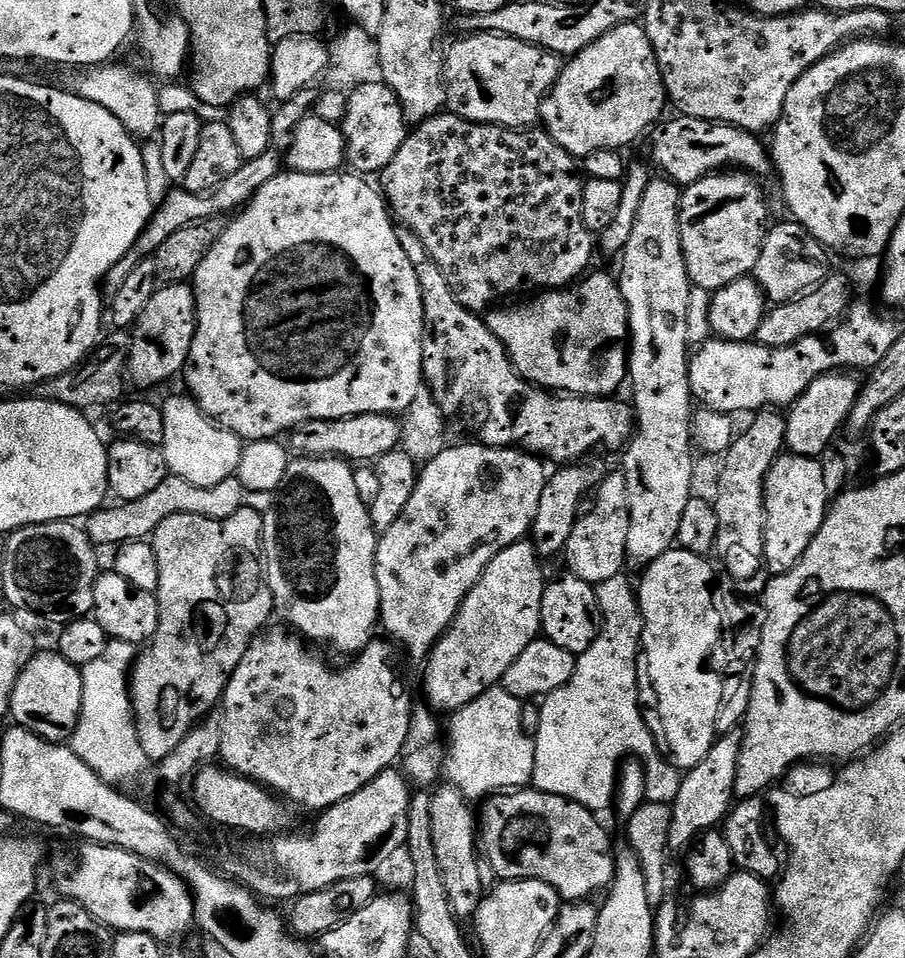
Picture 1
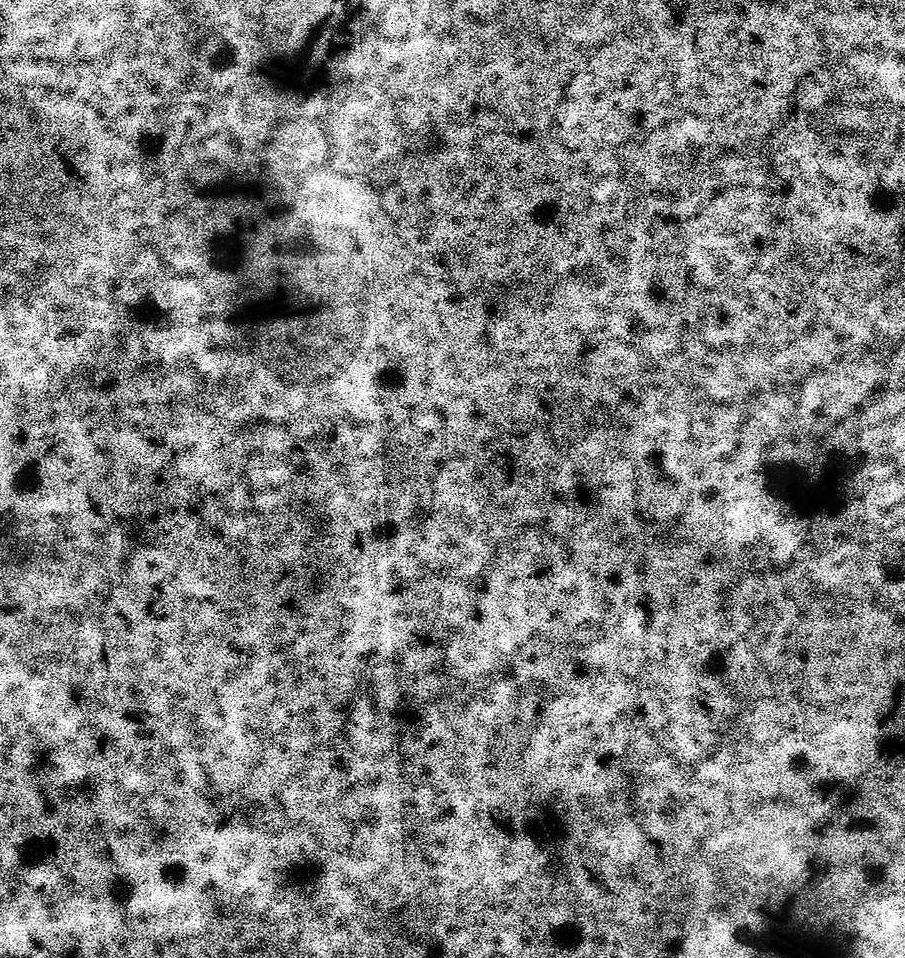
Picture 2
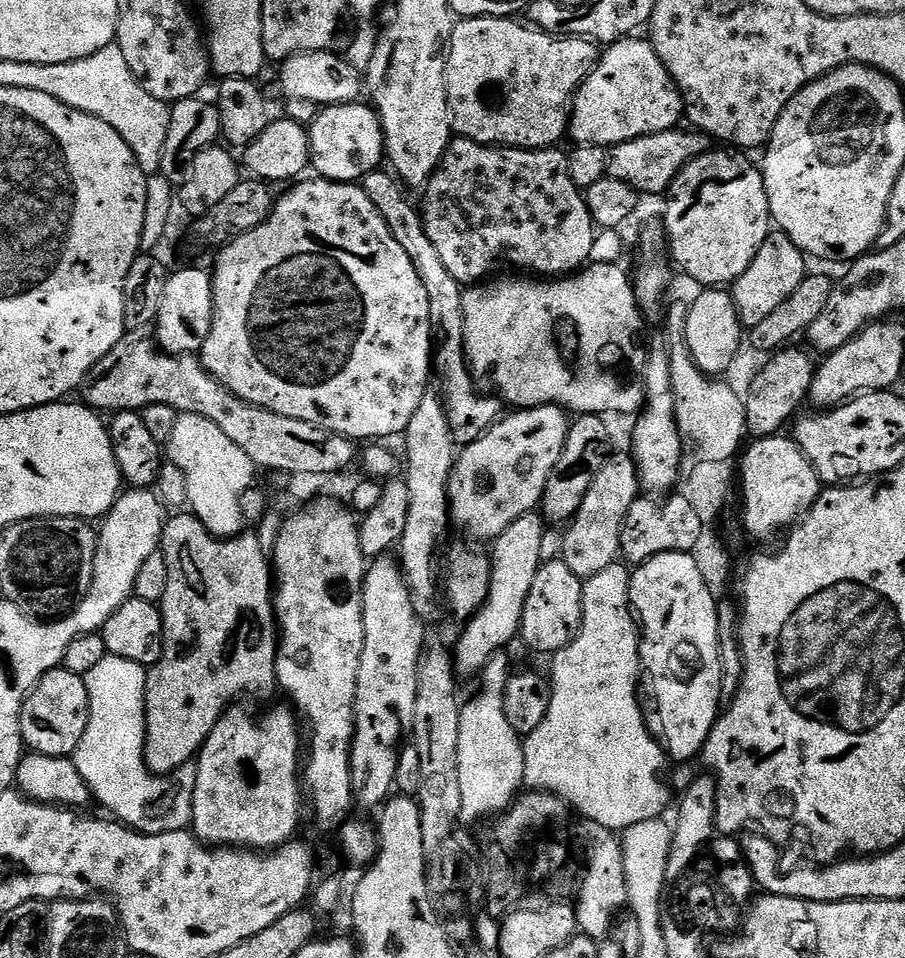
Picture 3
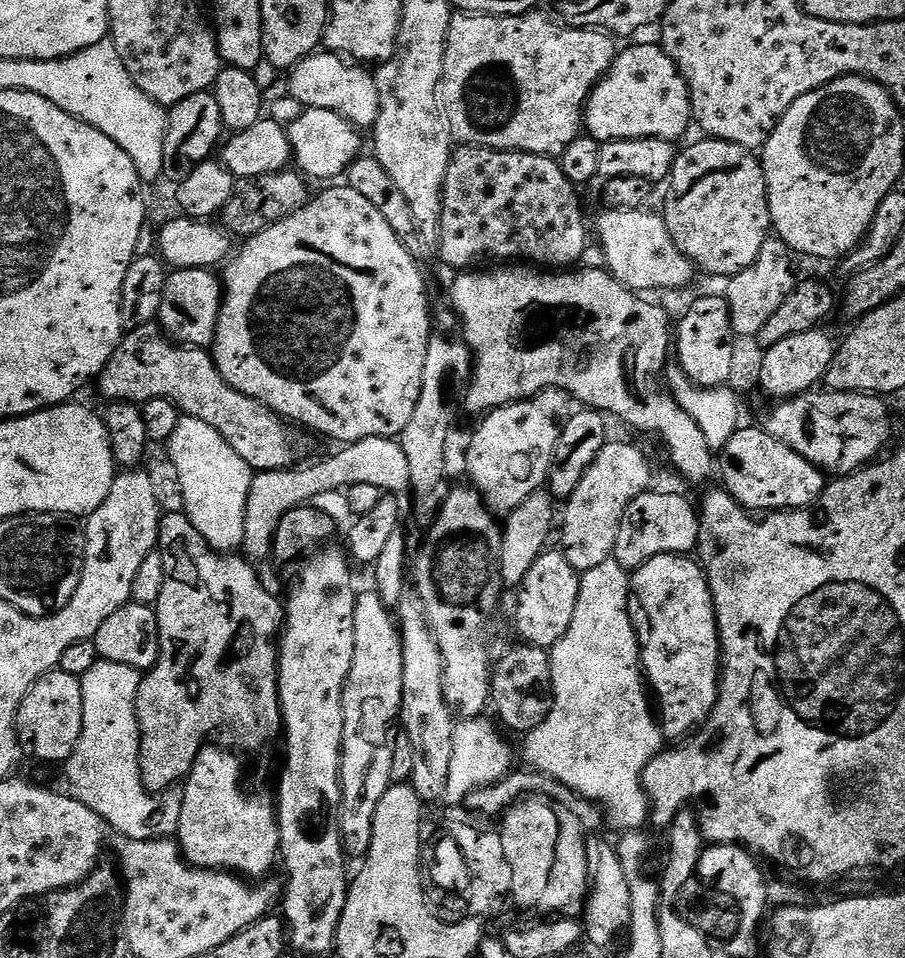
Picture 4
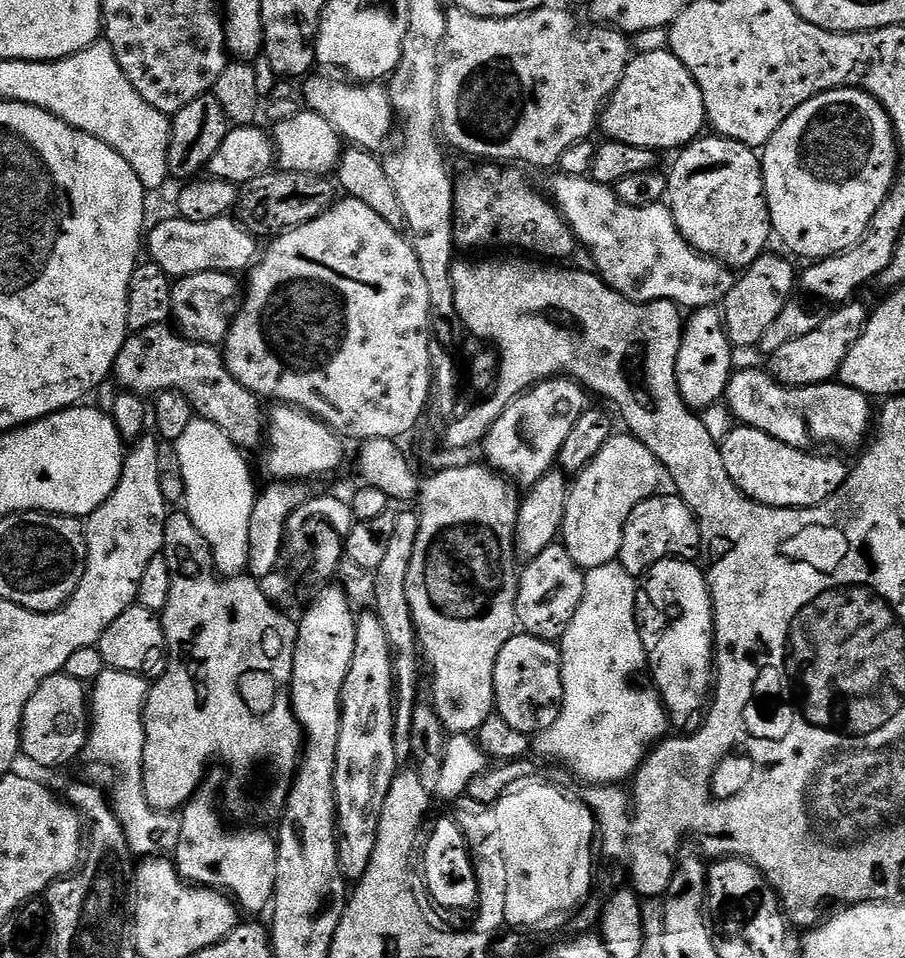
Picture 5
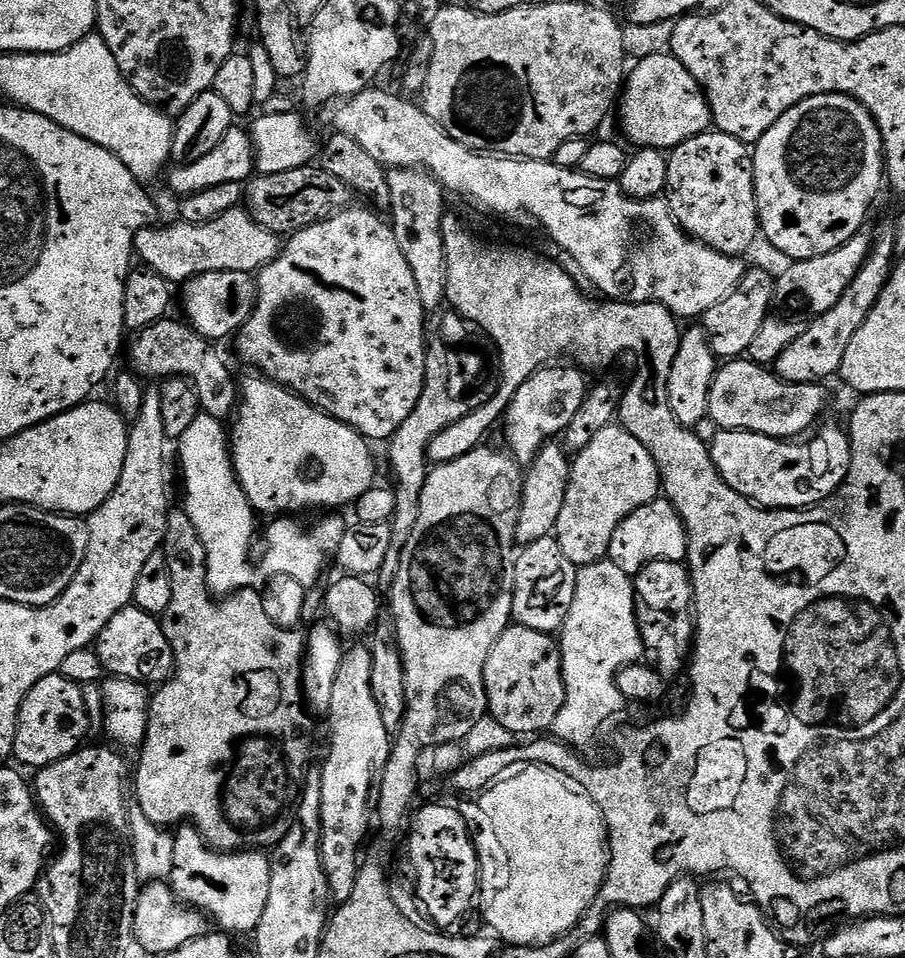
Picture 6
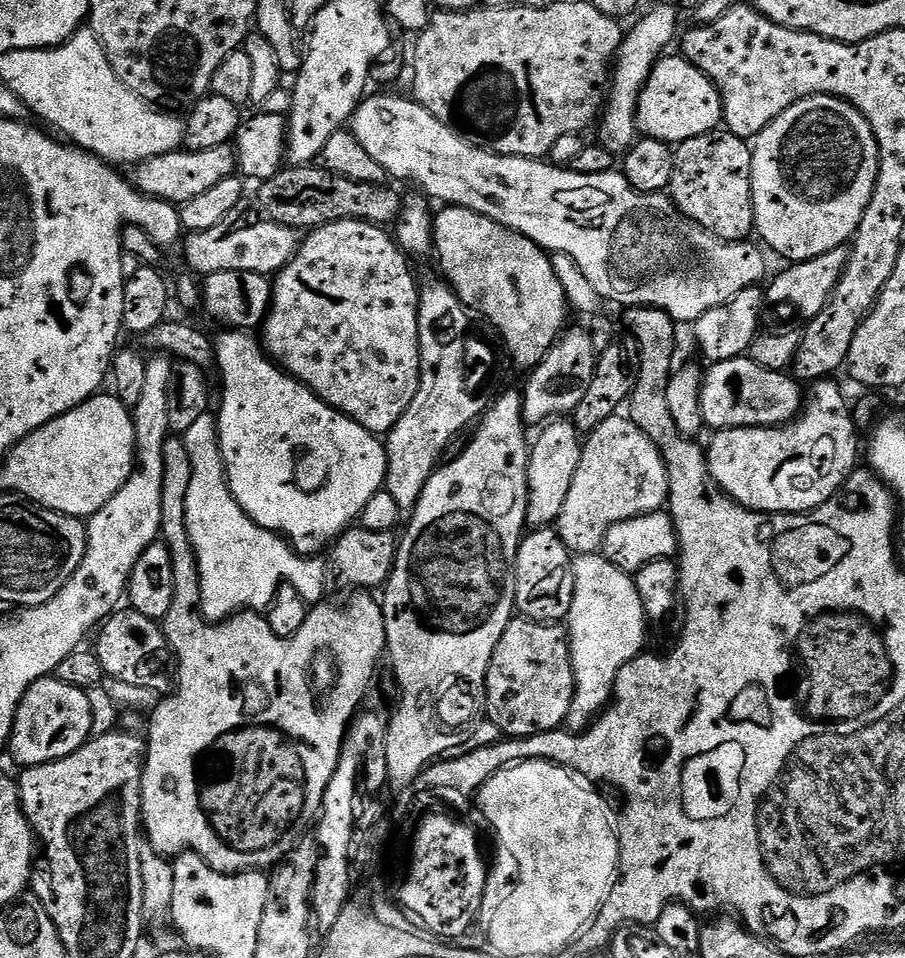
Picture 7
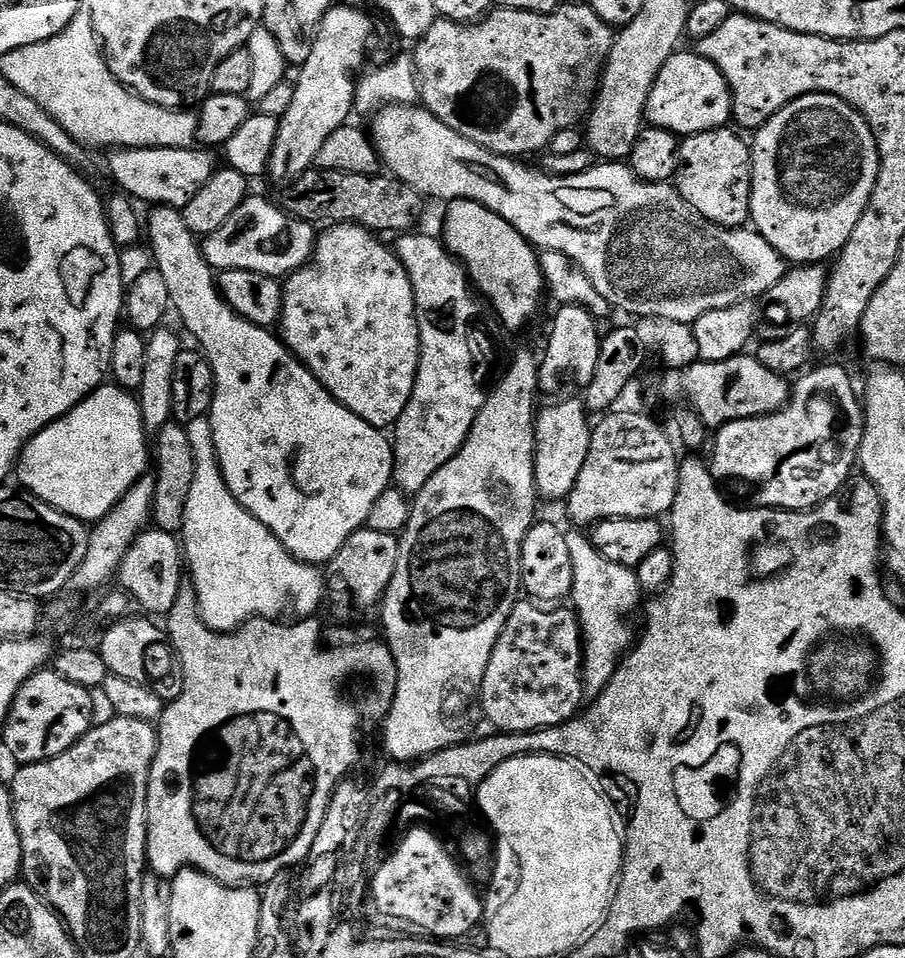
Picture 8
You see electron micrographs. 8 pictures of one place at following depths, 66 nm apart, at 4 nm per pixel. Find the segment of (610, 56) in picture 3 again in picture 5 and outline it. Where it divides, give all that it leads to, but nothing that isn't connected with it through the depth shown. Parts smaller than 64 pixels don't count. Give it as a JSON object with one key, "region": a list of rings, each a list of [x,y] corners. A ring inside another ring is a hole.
{"region":[[[661,50],[633,55],[614,94],[604,105],[598,128],[607,139],[626,146],[650,148],[657,154],[663,153],[663,148],[679,150],[705,131],[702,90],[698,90],[698,82],[694,82],[690,70],[678,62],[673,52]]]}

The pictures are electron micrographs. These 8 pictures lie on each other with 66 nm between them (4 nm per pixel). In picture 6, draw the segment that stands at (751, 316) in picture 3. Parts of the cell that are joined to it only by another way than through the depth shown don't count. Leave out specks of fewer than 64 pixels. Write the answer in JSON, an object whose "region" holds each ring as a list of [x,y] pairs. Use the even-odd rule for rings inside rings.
{"region":[[[756,268],[745,271],[740,285],[731,292],[725,300],[718,302],[702,317],[702,326],[708,333],[708,339],[712,342],[712,348],[720,358],[740,358],[745,355],[758,335],[758,329],[762,322],[766,322],[773,311],[772,300],[777,299],[776,282],[773,273],[768,273],[764,268]]]}

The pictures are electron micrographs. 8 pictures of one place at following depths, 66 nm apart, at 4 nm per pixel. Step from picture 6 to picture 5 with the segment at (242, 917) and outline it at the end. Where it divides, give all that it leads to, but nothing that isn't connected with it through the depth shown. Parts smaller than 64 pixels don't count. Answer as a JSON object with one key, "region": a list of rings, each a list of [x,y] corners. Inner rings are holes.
{"region":[[[203,794],[193,796],[179,817],[180,837],[174,849],[174,868],[179,879],[181,876],[192,884],[217,888],[220,891],[217,893],[227,894],[233,901],[236,899],[248,912],[260,912],[263,908],[265,911],[276,895],[275,839],[256,826],[241,827],[244,828],[241,832],[224,832],[224,824],[211,798]]]}

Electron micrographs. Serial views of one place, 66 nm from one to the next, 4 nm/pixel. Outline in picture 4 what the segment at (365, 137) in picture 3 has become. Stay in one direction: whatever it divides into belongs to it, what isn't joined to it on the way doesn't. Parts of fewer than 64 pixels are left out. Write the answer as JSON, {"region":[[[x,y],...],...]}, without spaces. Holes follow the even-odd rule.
{"region":[[[305,108],[304,113],[287,125],[288,137],[292,143],[294,164],[305,177],[332,182],[335,176],[343,177],[355,160],[362,154],[360,148],[361,129],[344,116],[334,114],[330,110]]]}

